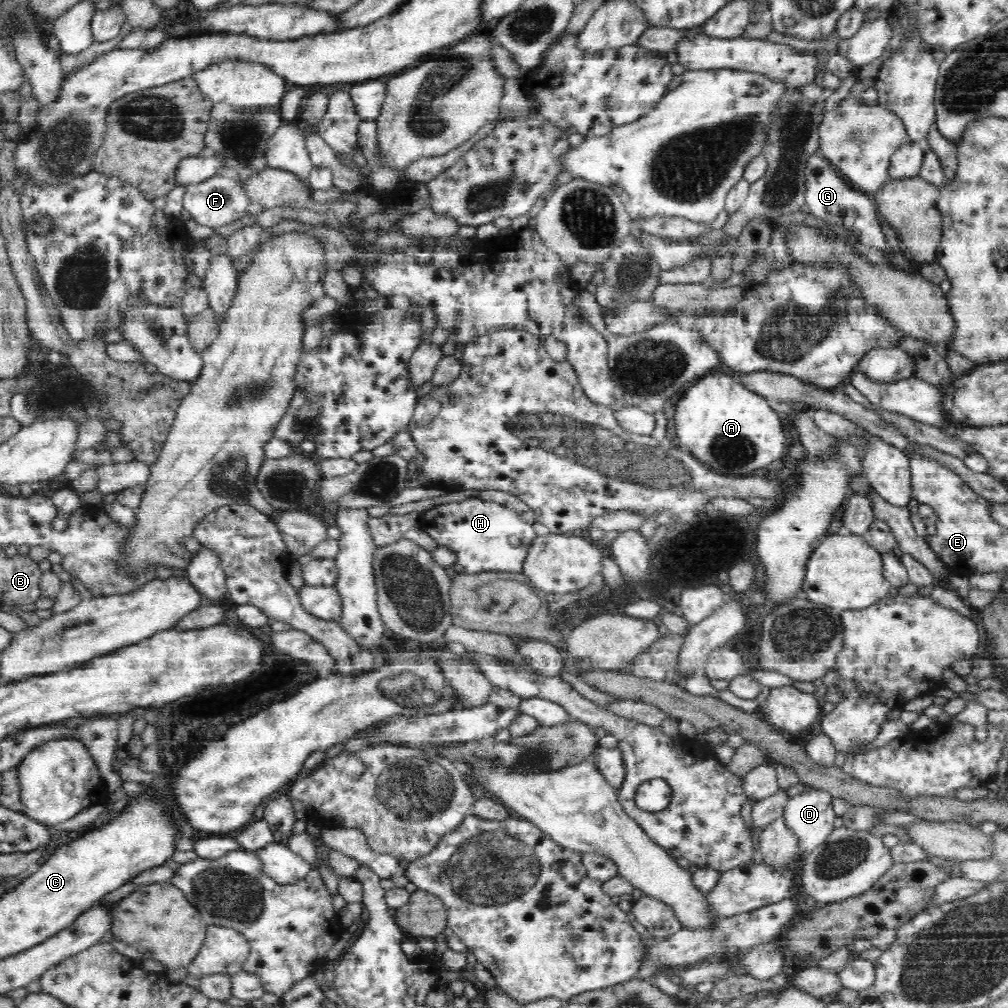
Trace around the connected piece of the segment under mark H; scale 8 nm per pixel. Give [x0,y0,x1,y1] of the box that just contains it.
[418,497,537,573]

